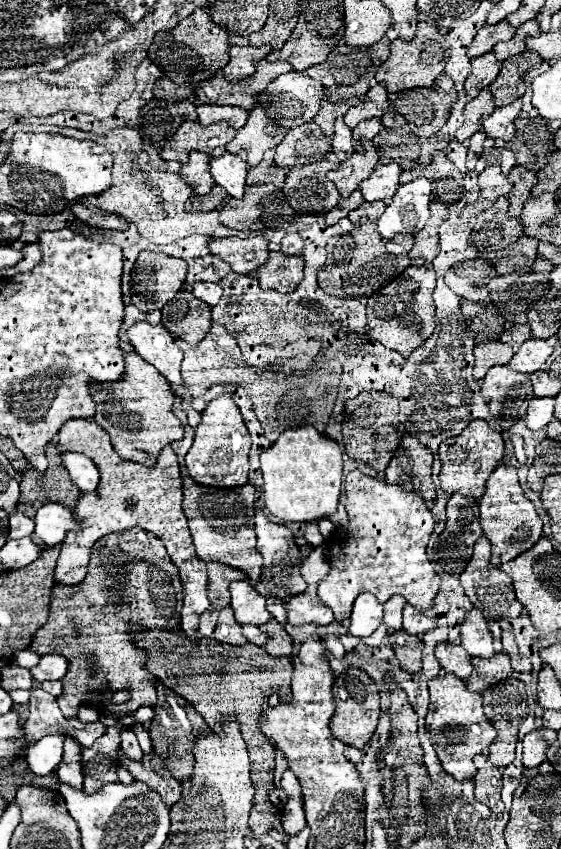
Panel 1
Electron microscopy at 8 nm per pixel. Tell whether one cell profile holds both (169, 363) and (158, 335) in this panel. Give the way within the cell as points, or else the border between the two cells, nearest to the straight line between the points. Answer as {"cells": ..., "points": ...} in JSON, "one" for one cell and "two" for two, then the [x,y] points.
{"cells":"one","points":[[159,351]]}

